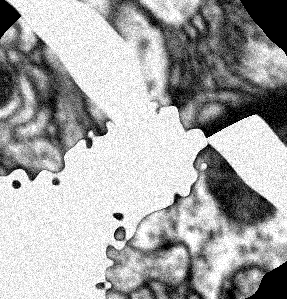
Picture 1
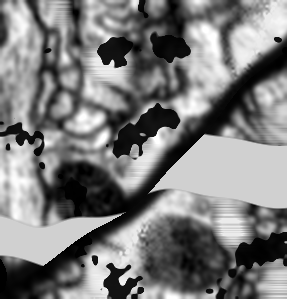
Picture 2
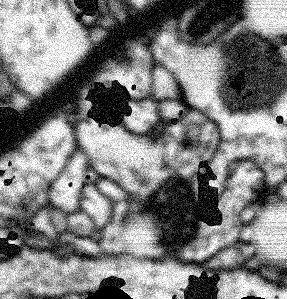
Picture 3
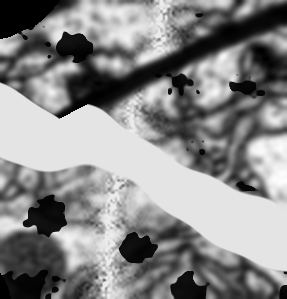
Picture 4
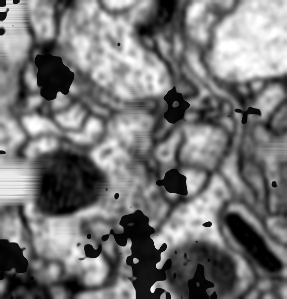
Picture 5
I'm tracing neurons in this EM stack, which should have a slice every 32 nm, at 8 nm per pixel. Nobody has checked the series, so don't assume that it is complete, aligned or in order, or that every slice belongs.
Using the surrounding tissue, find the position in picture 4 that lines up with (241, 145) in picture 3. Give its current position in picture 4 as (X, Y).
(8, 207)

